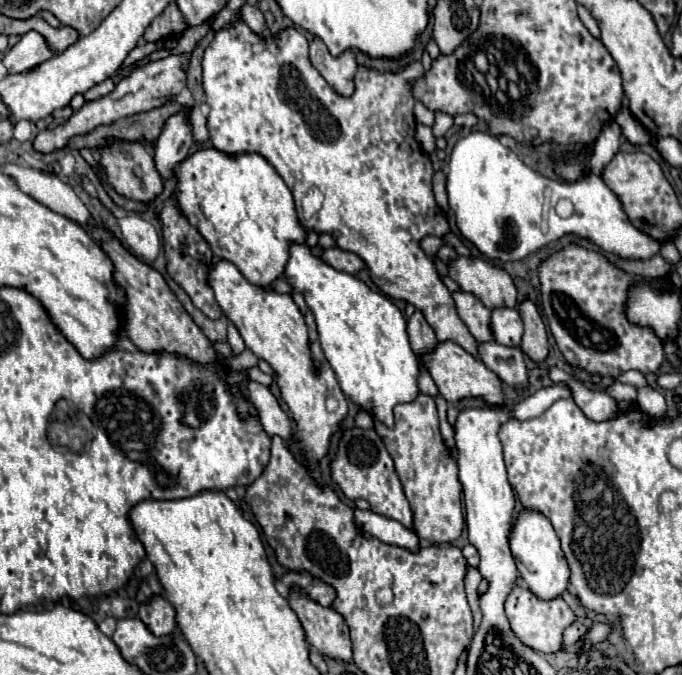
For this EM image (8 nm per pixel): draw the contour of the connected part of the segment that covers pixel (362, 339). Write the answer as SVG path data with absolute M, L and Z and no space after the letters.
M306 242L290 244L290 258L284 266L284 280L290 284L292 292L300 292L304 296L310 312L314 314L322 352L330 362L332 370L336 372L342 392L360 408L372 408L376 420L384 422L386 426L392 426L394 422L392 408L402 402L412 402L418 396L416 378L420 372L420 364L408 342L406 320L398 310L398 306L388 296L368 288L356 276L348 272L340 272L330 264L326 264L322 258L314 256Z

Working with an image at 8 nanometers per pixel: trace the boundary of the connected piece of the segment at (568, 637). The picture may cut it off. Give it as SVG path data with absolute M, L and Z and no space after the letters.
M576 620L572 626L568 626L568 628L564 630L564 648L562 648L562 650L570 648L574 642L578 642L584 632L586 632L586 626L584 626L582 622L578 622L578 620Z

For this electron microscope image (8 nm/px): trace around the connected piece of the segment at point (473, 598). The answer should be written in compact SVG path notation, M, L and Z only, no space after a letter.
M468 566L467 573L464 578L464 584L467 600L473 613L474 633L477 631L482 620L482 612L479 606L479 596L477 593L481 580L482 576L478 572L477 568Z

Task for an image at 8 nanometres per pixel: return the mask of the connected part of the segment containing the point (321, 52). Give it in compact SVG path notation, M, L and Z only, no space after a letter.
M314 38L310 42L310 62L338 94L350 96L354 92L354 74L358 64L352 50L332 56L326 44L320 38Z

